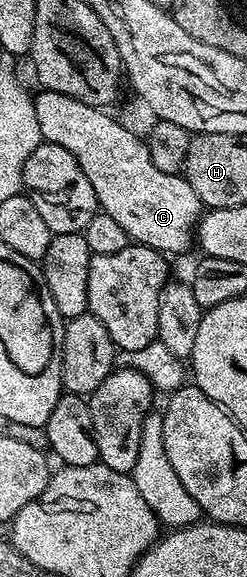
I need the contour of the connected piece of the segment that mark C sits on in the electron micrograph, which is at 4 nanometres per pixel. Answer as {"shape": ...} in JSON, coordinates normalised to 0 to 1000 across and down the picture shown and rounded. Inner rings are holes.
{"shape":[[[174,154],[138,163],[150,213],[166,220],[166,234],[194,251],[263,255],[296,276],[344,296],[344,310],[377,317],[385,341],[401,348],[413,367],[433,369],[486,393],[506,393],[518,412],[543,423],[595,425],[607,432],[664,442],[741,438],[781,425],[781,406],[794,402],[814,357],[806,340],[781,331],[753,305],[721,300],[672,300],[619,289],[619,276],[603,276],[603,255],[575,236],[526,231],[482,210],[445,203],[397,182],[328,179],[328,172],[296,172],[279,165],[247,165],[211,154]]]}

